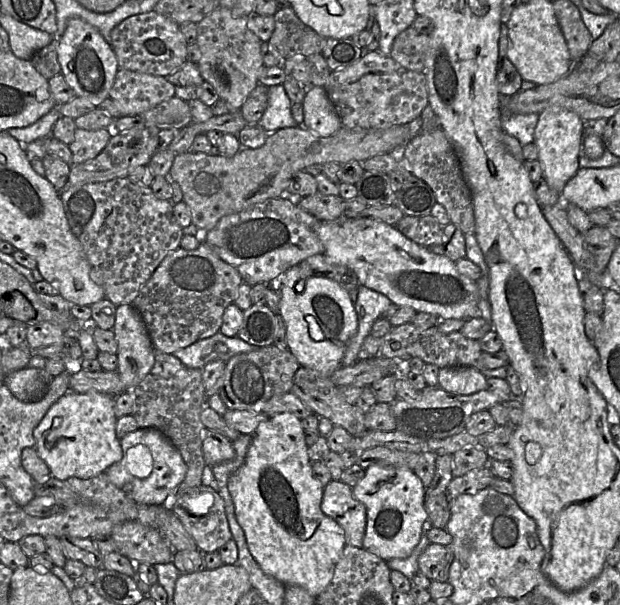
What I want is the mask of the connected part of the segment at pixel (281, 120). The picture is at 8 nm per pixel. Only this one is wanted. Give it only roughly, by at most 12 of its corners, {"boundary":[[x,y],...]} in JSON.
{"boundary":[[282,84],[268,87],[257,125],[268,133],[297,126]]}

